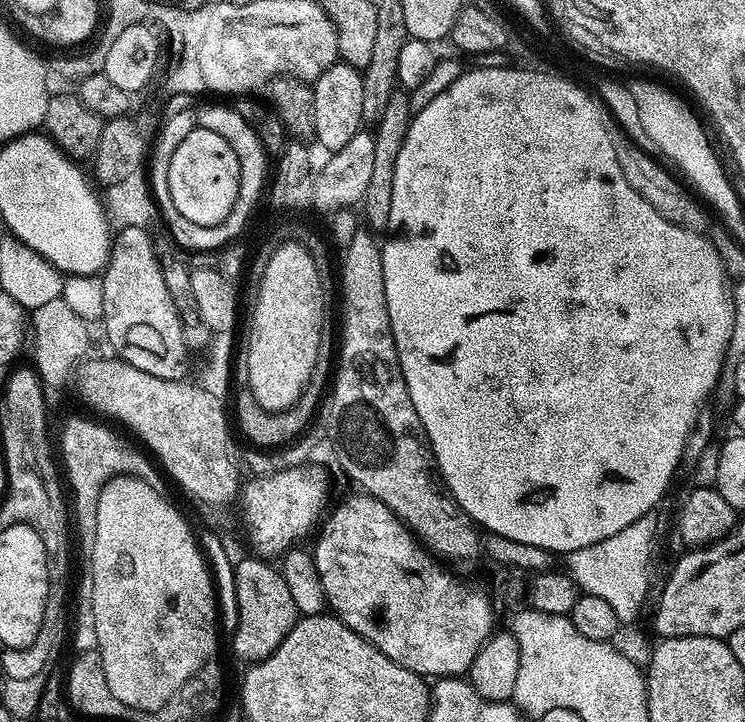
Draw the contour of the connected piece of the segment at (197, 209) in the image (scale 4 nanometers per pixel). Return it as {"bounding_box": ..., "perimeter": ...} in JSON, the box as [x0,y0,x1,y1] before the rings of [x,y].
{"bounding_box":[166,127,239,228],"perimeter":[[[195,127],[190,134],[186,134],[186,138],[182,138],[182,142],[178,142],[178,150],[174,150],[170,158],[170,174],[166,185],[182,218],[191,224],[210,228],[223,224],[230,210],[234,210],[239,181],[238,158],[234,150],[230,150],[230,142],[214,134],[214,130]]]}

